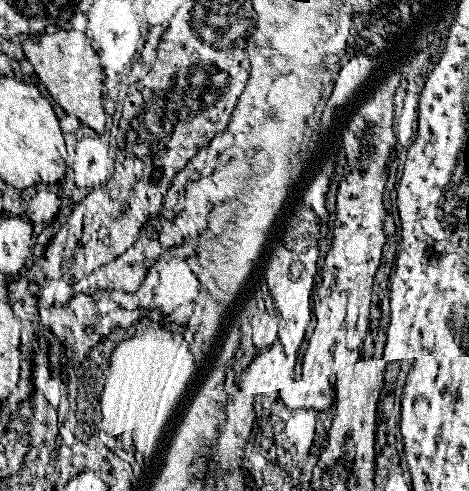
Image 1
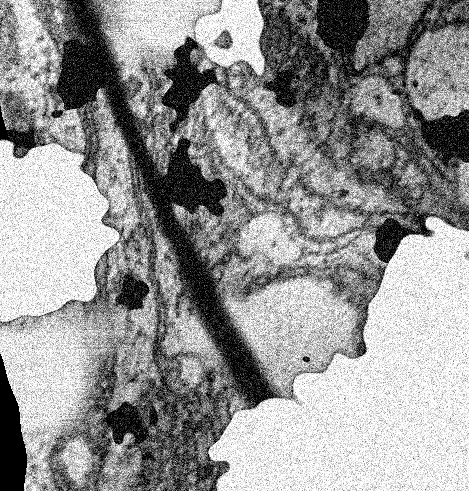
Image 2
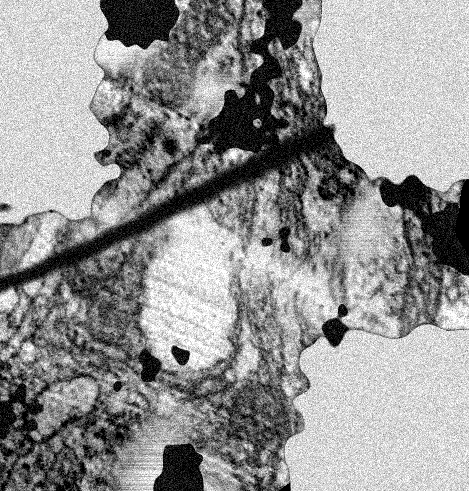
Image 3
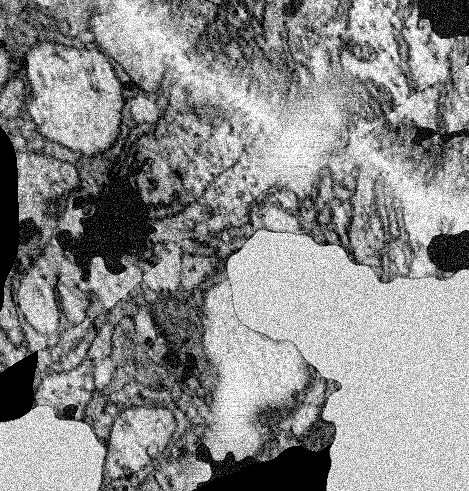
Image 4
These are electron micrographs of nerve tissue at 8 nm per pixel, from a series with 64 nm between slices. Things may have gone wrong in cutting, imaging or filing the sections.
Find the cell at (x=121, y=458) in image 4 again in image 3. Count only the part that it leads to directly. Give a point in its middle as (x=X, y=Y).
(x=64, y=400)

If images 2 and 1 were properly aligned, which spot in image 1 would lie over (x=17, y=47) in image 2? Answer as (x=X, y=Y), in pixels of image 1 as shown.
(x=465, y=91)

